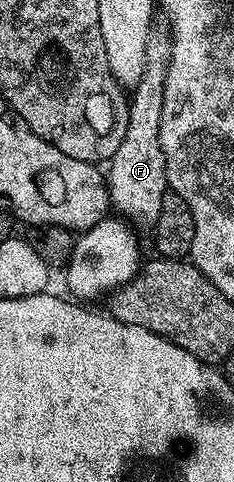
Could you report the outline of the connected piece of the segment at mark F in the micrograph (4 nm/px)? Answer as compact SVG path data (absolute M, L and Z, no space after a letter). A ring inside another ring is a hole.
M164 21L153 22L150 29L150 41L146 41L146 69L142 81L130 93L128 105L128 124L126 137L118 145L118 153L106 167L108 197L113 208L116 207L123 218L133 224L158 221L158 212L162 210L162 197L170 190L166 173L166 157L160 144L160 126L162 125L162 101L164 100L164 82L166 69L170 61L172 32Z

